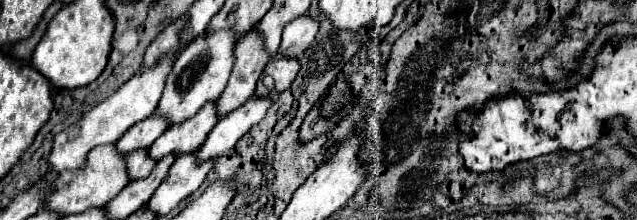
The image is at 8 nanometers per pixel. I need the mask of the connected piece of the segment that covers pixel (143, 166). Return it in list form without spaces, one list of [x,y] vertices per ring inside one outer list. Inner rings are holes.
[[[137,151],[137,155],[129,155],[127,157],[127,175],[129,175],[129,181],[139,181],[139,179],[145,179],[155,163],[149,163],[149,159],[145,159],[145,151]]]

